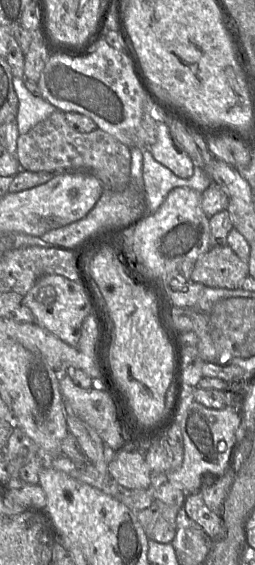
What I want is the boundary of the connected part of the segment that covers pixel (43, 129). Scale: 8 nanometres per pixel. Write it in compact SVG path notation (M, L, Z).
M57 109L49 117L32 127L27 133L19 135L16 153L21 169L31 172L75 170L97 178L105 190L123 191L130 182L131 149L99 128L88 133L76 131L68 124L64 113Z

